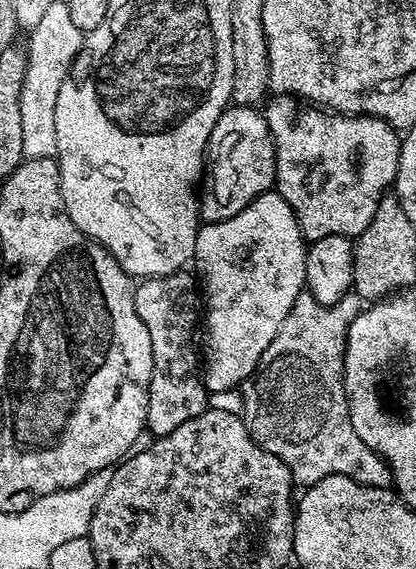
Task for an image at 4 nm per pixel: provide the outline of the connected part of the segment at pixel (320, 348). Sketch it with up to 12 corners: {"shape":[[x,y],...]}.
{"shape":[[307,292],[240,387],[249,435],[298,487],[390,489],[351,428],[350,292]]}

